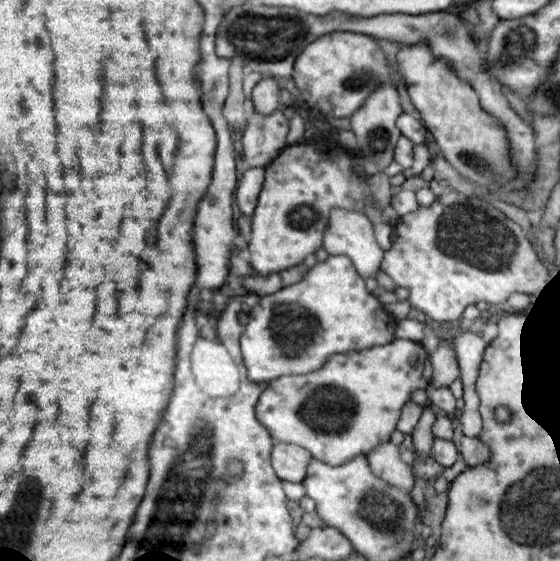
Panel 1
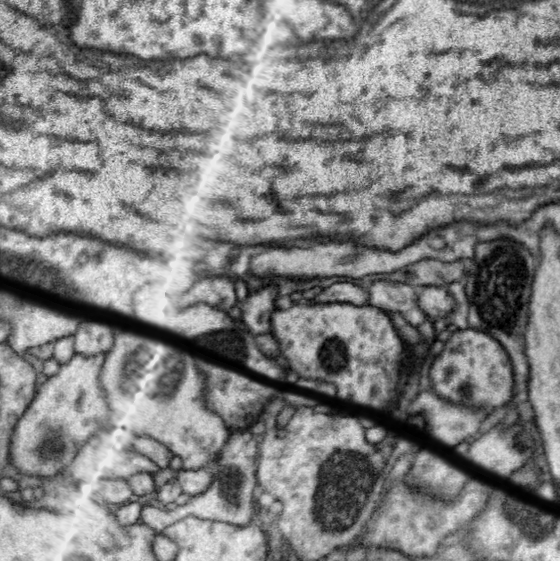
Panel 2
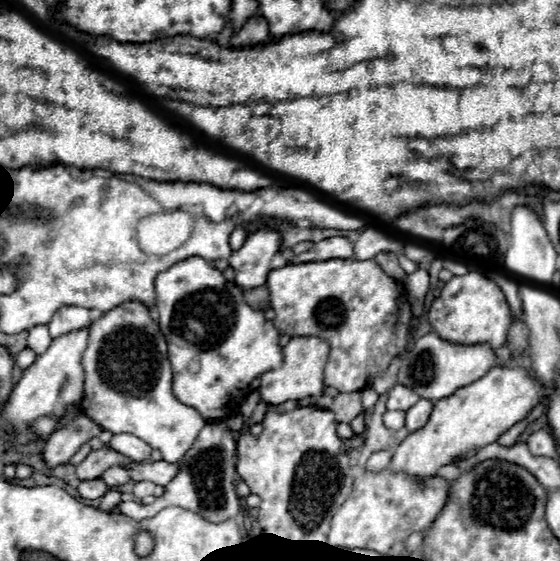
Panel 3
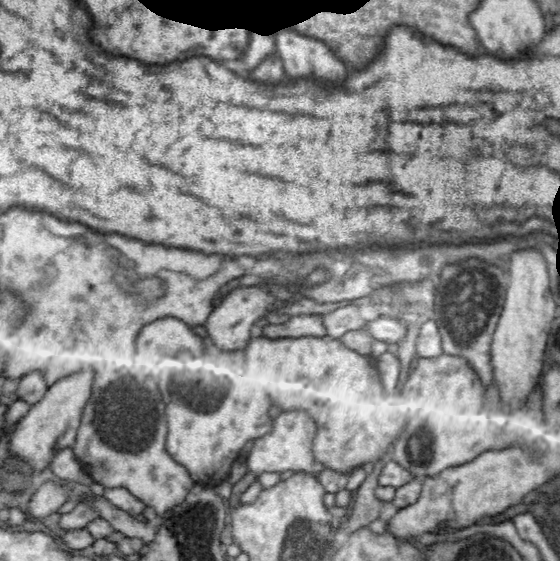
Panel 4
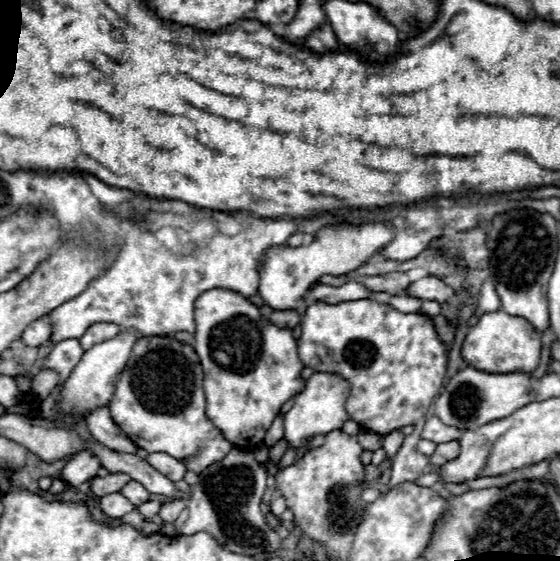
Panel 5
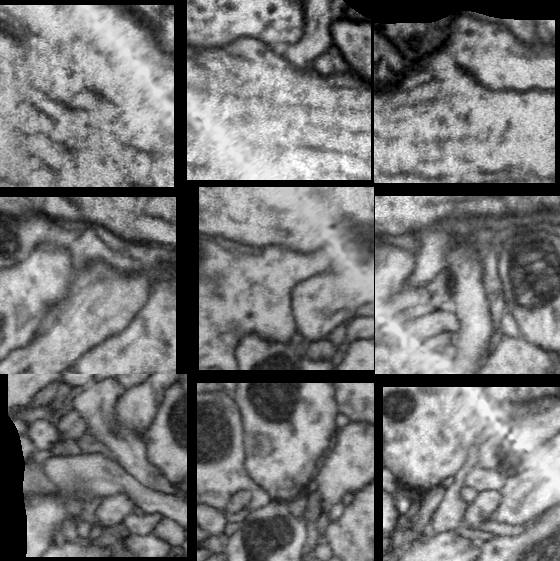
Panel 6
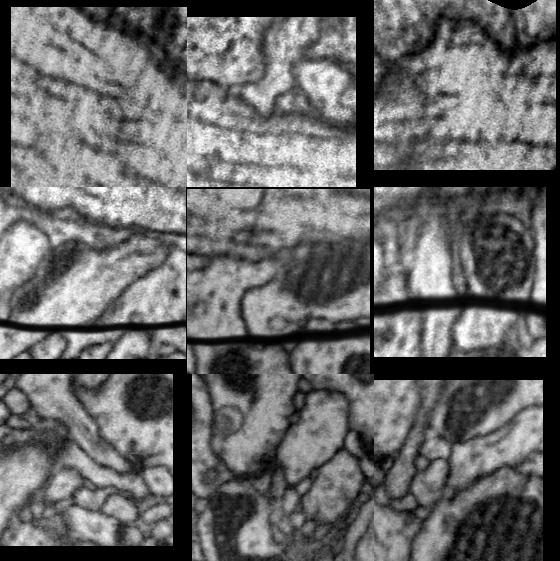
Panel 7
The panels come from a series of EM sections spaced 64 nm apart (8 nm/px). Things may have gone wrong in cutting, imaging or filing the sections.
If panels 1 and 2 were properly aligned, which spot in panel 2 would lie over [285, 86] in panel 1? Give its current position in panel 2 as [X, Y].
[456, 323]

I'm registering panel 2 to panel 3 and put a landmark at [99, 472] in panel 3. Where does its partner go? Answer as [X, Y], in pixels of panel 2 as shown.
[120, 477]

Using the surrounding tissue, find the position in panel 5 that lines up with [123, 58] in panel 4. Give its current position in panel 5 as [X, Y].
[171, 25]

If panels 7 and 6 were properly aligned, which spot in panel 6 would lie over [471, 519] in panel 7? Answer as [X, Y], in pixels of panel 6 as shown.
[522, 549]

